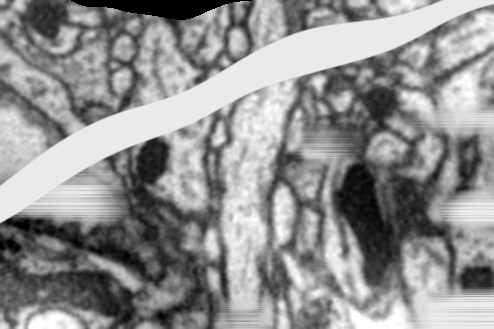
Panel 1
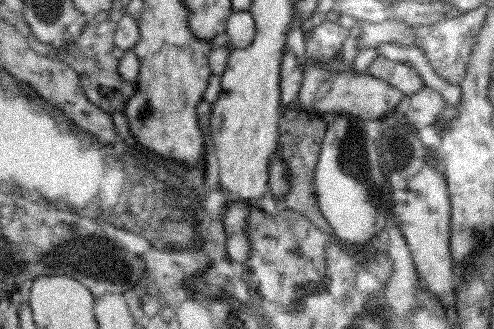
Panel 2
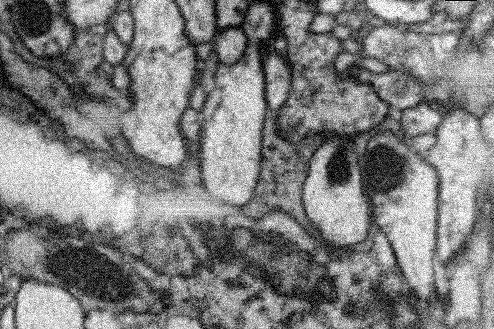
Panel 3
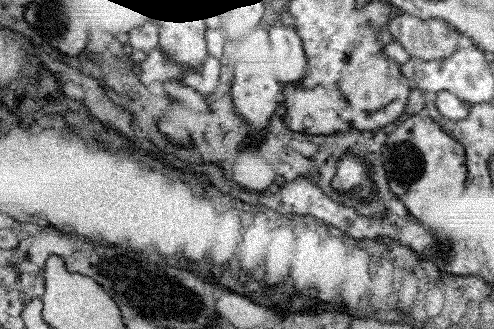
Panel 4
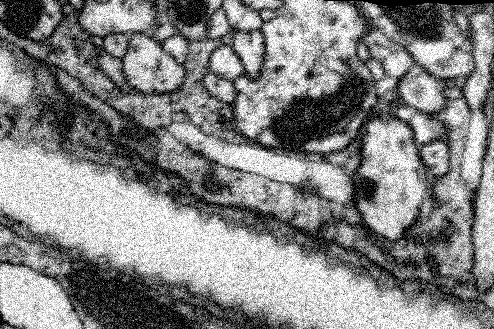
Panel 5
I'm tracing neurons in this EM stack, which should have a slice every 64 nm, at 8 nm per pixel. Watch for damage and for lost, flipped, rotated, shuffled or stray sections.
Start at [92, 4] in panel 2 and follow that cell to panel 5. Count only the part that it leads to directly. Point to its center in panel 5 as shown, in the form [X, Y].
[127, 11]

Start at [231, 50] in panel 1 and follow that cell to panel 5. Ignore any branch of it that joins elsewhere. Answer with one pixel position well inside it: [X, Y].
[225, 61]

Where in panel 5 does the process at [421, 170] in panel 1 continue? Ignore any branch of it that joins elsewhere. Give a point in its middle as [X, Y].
[426, 128]

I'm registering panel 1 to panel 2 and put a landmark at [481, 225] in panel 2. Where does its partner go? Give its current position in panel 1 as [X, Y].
[482, 274]

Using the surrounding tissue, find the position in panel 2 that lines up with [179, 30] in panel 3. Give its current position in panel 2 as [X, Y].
[191, 16]

